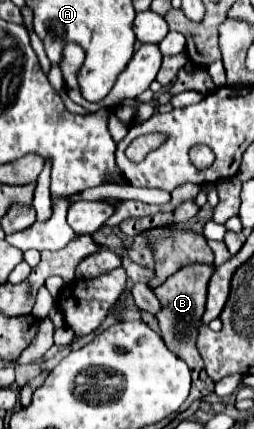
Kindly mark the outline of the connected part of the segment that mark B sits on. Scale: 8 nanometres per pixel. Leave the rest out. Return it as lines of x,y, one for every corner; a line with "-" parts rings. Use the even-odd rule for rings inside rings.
204,264
186,266
154,290
156,298
162,304
162,310
156,314
156,320
158,320
160,332
162,332
162,340
164,340
166,348
172,350
178,358
182,358
192,372
192,390
190,390
190,396
180,410
186,410
194,400
200,400
200,398
214,392
214,380
206,374
202,356
196,348
198,328
202,324
202,314
204,314
204,304
206,304
206,288
208,288
208,280
210,280
212,270
214,270
212,266
204,266
-
178,276
180,276
180,280
178,280

